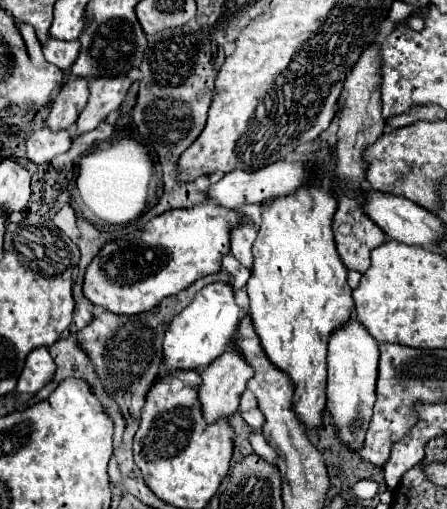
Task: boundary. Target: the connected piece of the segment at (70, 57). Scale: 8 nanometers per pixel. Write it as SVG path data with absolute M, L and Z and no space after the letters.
M52 38L44 44L44 56L54 66L68 70L78 56L78 40L74 42L54 42Z

